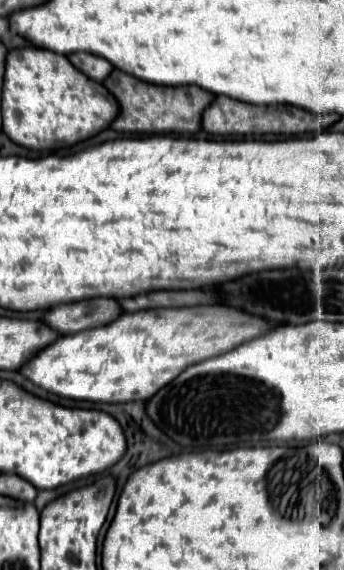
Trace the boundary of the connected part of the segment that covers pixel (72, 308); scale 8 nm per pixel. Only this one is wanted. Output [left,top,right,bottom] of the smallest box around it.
[45,298,123,332]

